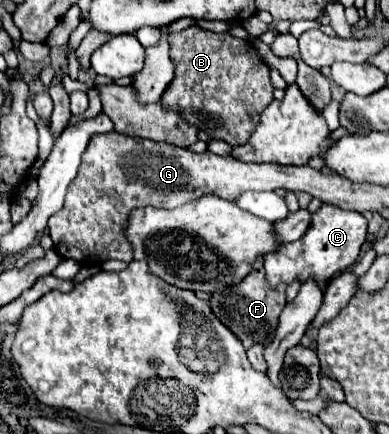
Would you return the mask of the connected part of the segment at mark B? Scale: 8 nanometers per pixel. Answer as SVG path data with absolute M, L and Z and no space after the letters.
M200 26L172 34L170 46L176 76L166 88L162 102L216 140L224 140L230 146L242 146L248 142L258 126L260 114L272 102L274 92L270 68L260 60L258 52L246 40L228 32L208 32Z

